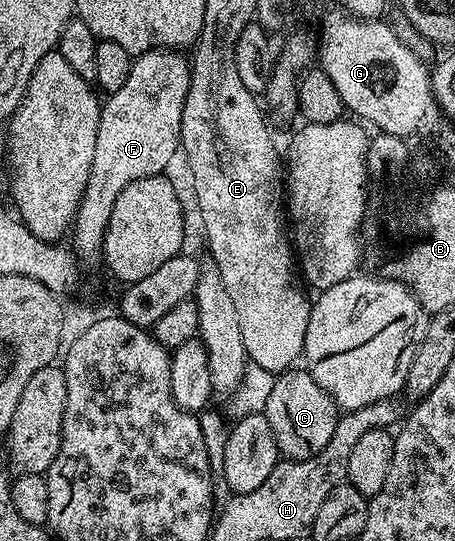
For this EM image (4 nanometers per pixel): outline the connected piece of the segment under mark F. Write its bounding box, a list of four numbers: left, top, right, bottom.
[74,49,192,258]

